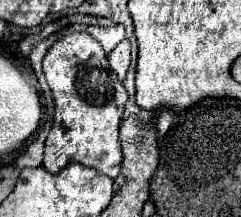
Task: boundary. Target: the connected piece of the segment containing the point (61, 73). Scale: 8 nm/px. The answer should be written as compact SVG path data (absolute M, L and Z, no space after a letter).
M89 33L61 37L45 55L43 73L55 99L55 117L45 141L43 167L51 173L59 173L69 163L81 163L115 179L123 159L119 123L123 119L127 91L109 67L99 41Z

